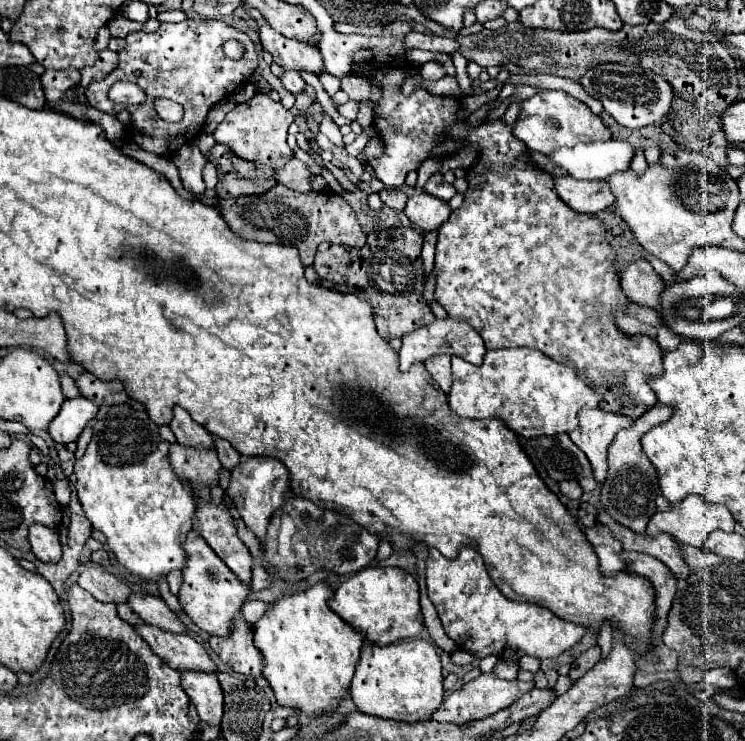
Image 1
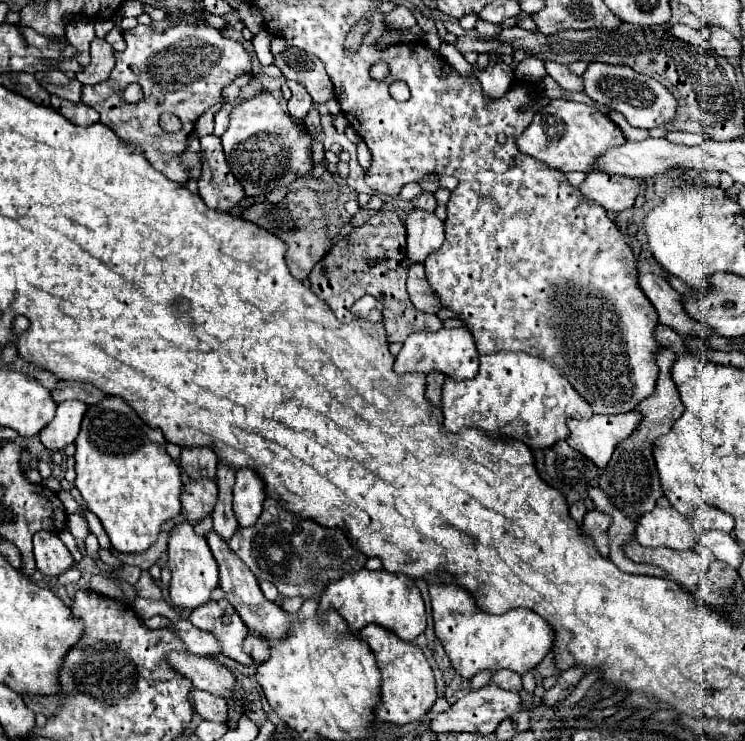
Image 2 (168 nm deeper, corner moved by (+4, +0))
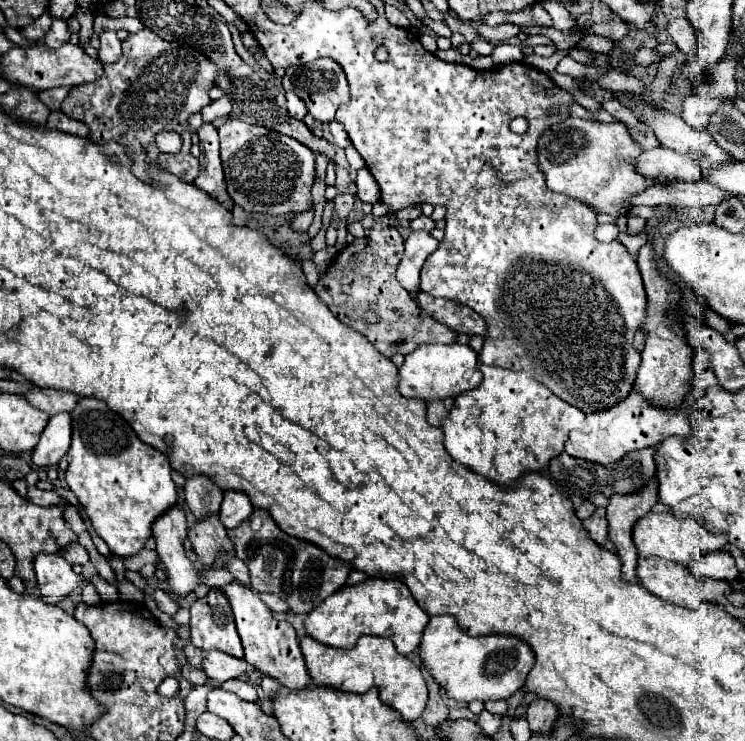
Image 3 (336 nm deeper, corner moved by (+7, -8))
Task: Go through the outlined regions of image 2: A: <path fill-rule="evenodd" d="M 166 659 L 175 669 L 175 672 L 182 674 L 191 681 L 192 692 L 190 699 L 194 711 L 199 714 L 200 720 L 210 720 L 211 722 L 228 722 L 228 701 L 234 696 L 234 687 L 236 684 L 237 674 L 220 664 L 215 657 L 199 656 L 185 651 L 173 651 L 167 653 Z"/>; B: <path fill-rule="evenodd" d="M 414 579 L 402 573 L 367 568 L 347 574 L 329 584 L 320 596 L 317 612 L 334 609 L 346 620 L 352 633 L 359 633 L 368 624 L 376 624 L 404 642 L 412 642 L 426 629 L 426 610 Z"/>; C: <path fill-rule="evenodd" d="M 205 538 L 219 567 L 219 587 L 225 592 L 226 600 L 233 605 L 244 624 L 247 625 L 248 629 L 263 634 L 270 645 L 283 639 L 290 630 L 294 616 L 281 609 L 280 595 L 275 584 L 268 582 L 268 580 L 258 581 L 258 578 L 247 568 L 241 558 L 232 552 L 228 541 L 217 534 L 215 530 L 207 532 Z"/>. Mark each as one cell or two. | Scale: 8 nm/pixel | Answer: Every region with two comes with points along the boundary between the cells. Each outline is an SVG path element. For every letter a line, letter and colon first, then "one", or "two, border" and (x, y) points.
A: two, border (194, 689), (202, 689), (216, 694), (227, 701)
B: one
C: two, border (258, 581), (260, 591), (271, 601), (278, 602)

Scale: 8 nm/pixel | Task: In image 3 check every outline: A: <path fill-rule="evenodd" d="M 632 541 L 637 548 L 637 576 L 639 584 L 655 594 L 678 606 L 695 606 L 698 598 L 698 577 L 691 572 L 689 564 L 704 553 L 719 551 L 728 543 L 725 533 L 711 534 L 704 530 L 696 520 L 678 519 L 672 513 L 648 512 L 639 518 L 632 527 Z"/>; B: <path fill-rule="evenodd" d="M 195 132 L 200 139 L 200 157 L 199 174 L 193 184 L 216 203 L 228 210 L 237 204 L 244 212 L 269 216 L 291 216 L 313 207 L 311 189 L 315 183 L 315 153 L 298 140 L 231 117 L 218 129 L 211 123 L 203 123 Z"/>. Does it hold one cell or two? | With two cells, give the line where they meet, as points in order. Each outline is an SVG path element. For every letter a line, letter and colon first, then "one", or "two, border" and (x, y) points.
A: two, border (639, 558), (657, 556), (676, 561), (688, 567)
B: two, border (217, 129), (218, 150), (225, 187), (228, 196), (234, 204)

